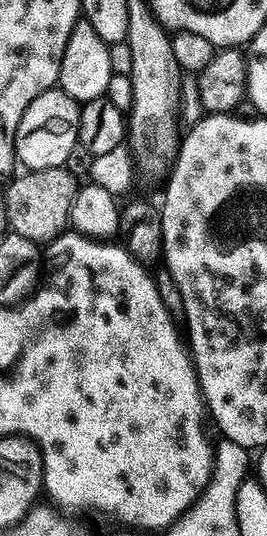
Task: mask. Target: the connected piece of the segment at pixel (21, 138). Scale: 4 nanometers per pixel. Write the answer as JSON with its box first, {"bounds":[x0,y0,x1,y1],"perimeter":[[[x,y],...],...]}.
{"bounds":[16,88,81,171],"perimeter":[[[59,88],[42,92],[26,108],[16,133],[16,161],[25,171],[67,167],[70,152],[80,140],[81,103]]]}

